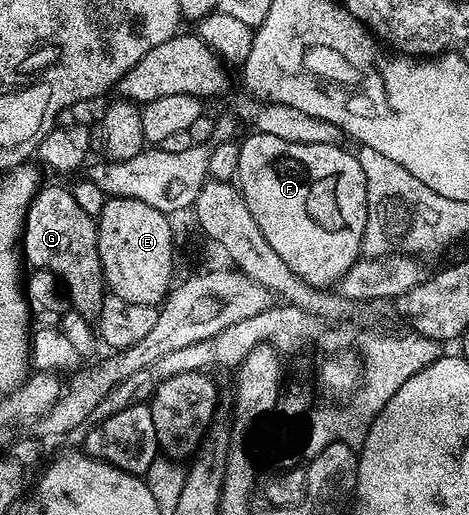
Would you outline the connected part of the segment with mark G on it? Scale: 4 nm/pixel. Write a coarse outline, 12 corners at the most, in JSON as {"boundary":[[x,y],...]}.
{"boundary":[[71,187],[36,193],[22,256],[57,276],[71,311],[99,317],[96,220]]}

